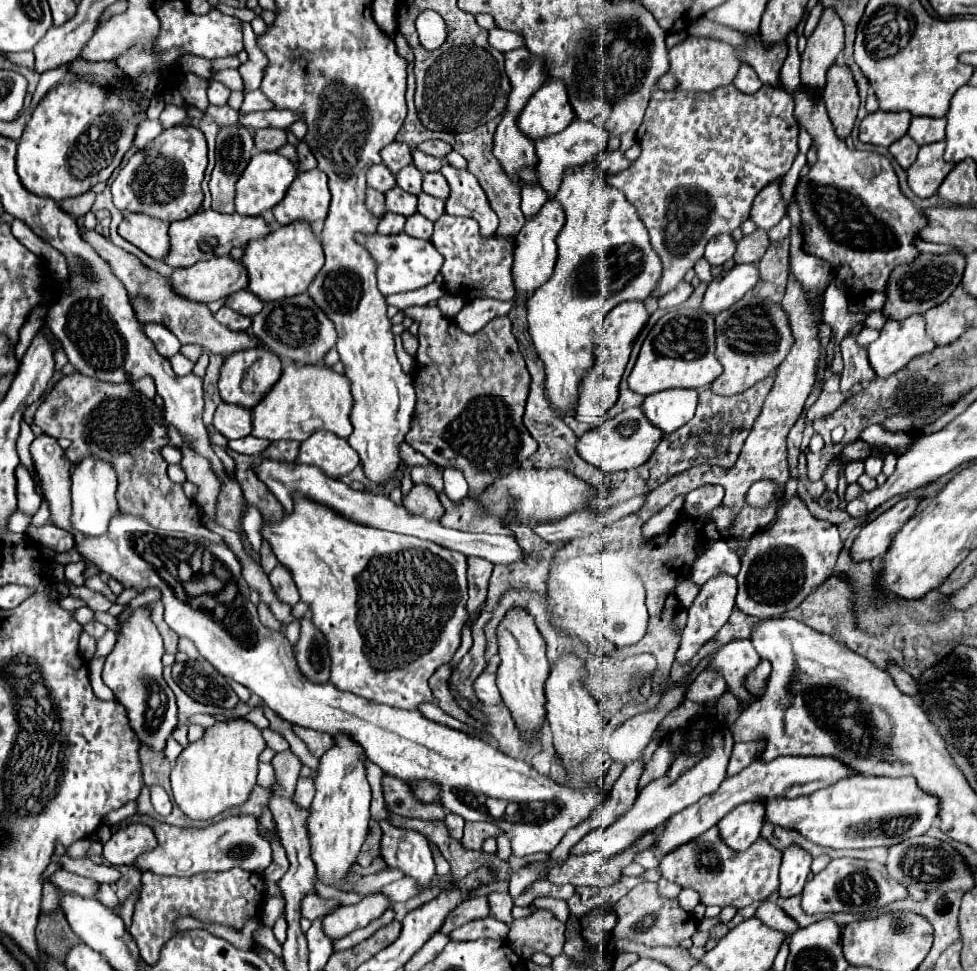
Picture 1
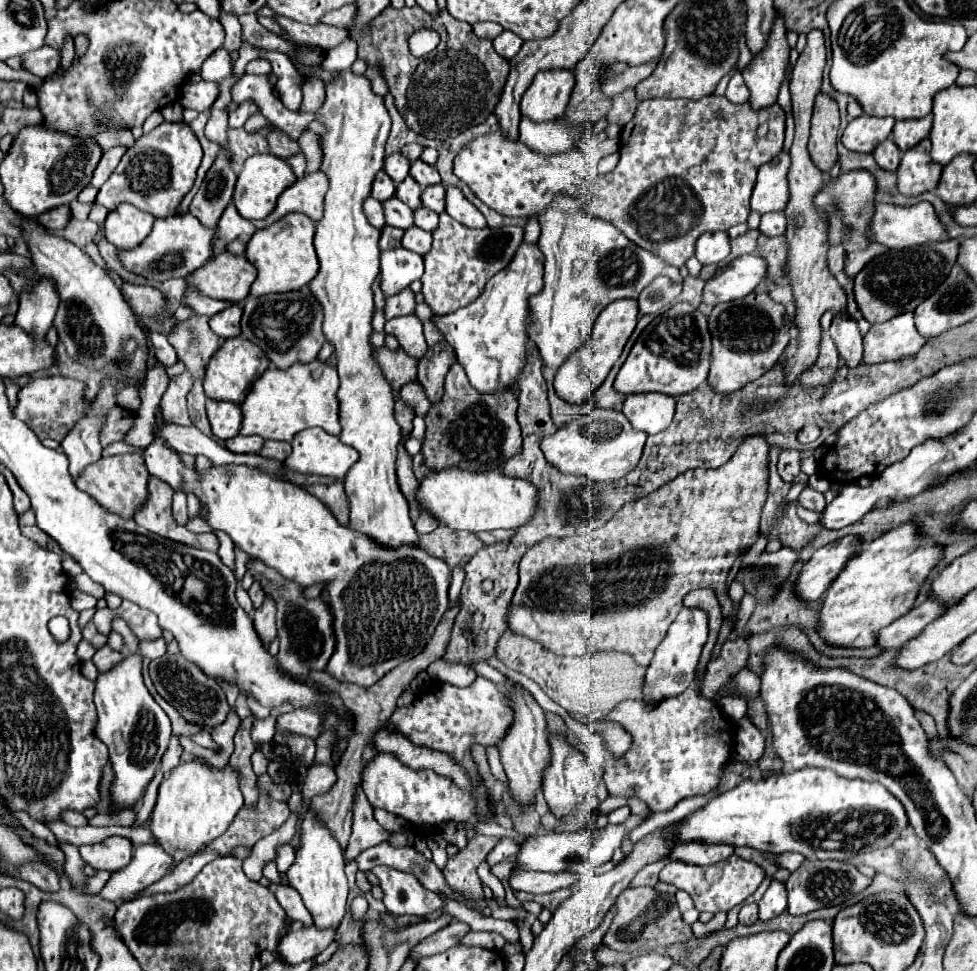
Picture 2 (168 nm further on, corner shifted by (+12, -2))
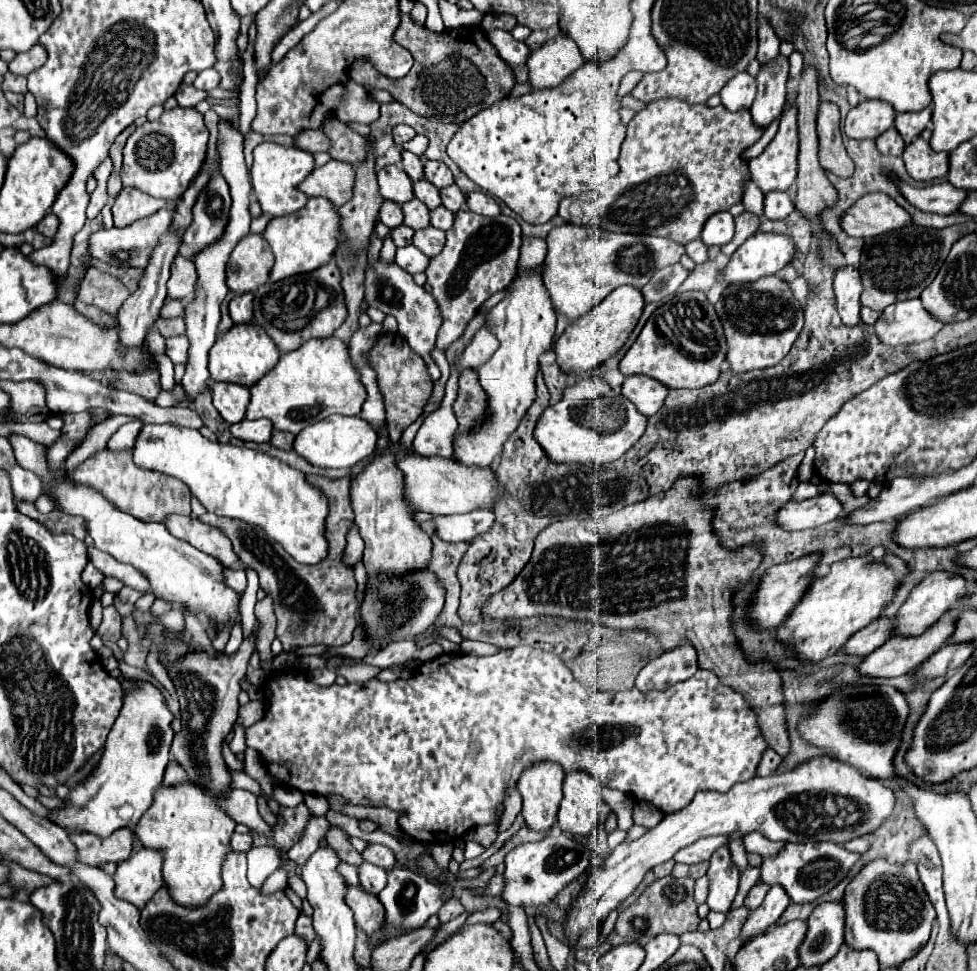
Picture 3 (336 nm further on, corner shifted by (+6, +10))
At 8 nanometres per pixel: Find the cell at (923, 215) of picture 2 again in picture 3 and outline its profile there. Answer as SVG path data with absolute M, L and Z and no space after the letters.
M866 194L852 208L848 208L840 220L842 230L856 238L874 238L878 234L890 232L910 224L910 216L882 194Z

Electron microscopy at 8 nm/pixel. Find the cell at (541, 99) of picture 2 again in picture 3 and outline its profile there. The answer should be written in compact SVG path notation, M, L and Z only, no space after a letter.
M558 34L556 38L540 44L538 48L534 48L528 56L528 80L534 88L554 88L558 84L562 84L562 80L566 80L576 68L580 68L584 64L584 58L578 50L578 46L574 44L574 40L570 36Z

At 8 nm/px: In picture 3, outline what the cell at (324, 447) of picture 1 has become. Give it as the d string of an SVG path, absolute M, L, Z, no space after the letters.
M334 414L312 424L310 428L304 428L294 440L294 450L318 468L352 468L376 450L376 440L376 430L360 416Z

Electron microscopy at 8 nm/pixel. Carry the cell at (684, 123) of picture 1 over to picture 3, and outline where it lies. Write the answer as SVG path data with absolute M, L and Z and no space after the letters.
M678 98L654 100L646 110L638 112L628 124L626 140L618 158L620 174L604 188L562 200L558 214L576 226L590 226L622 234L654 234L670 238L678 244L696 240L702 224L718 210L730 210L732 204L742 202L744 182L750 180L748 164L740 154L752 146L764 132L754 128L750 112L726 112L726 108L710 108L706 104L690 104Z

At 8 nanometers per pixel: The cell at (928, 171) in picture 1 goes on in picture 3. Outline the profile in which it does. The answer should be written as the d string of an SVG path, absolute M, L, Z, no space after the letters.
M926 128L914 142L910 142L902 154L908 174L916 182L932 182L948 174L948 154L934 152L930 148L932 130Z

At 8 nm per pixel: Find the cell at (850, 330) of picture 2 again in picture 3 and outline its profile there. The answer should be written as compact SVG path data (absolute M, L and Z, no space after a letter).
M844 266L834 272L834 294L838 300L838 312L846 326L860 322L860 294L862 280L856 266Z

